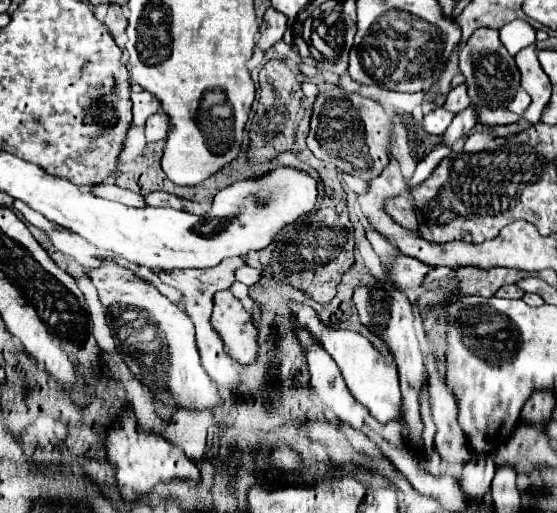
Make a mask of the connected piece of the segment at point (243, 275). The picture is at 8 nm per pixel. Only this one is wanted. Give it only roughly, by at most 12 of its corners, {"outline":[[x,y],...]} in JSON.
{"outline":[[250,266],[236,272],[236,280],[246,286],[262,282],[262,272]]}

